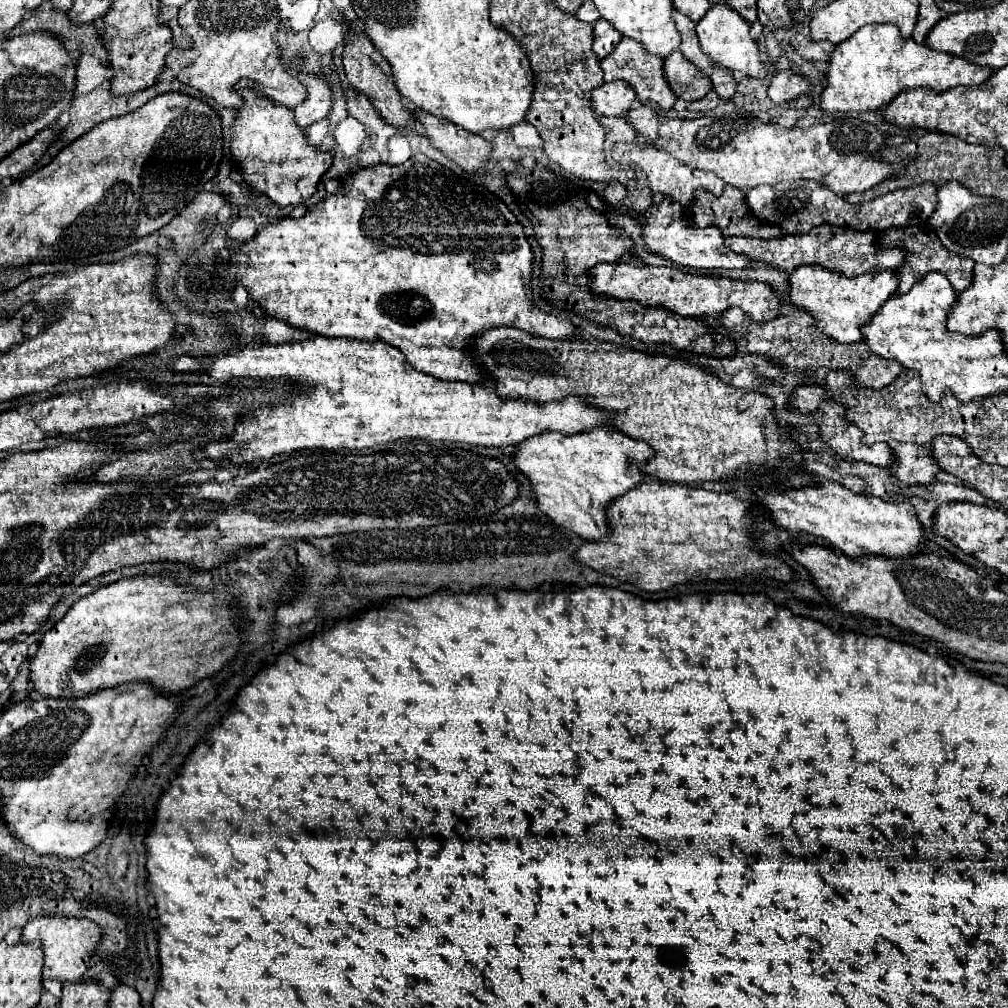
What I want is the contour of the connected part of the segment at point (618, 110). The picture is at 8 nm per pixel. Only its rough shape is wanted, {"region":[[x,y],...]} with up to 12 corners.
{"region":[[626,81],[592,91],[596,115],[626,117],[636,93]]}

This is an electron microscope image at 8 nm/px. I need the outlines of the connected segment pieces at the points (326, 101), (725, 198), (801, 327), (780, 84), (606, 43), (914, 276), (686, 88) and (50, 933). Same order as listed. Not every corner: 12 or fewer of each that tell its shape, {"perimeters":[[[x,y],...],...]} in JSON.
{"perimeters":[[[298,73],[308,87],[306,103],[298,105],[298,125],[322,121],[334,105],[322,75]],[[726,185],[720,197],[696,191],[696,227],[718,225],[728,235],[782,237]],[[802,309],[744,329],[750,353],[788,369],[848,369],[888,387],[904,371],[862,341],[830,343]],[[778,71],[768,87],[774,103],[810,91],[810,79],[796,71]],[[606,19],[594,25],[594,53],[610,55],[622,35]],[[926,225],[890,227],[878,239],[908,251],[898,293],[922,275],[944,273],[958,293],[972,283],[972,259],[954,255]],[[664,57],[672,91],[684,101],[702,99],[712,89],[710,77],[682,59]],[[30,919],[42,943],[42,979],[80,981],[100,929],[90,919]]]}

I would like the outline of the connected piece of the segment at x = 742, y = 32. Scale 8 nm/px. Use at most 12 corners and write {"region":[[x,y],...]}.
{"region":[[724,3],[696,23],[716,65],[768,75],[750,23]]}

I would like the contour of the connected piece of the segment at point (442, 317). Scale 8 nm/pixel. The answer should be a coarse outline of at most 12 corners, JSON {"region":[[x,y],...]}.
{"region":[[356,169],[220,277],[266,315],[494,387],[466,343],[574,339],[500,197]]}

